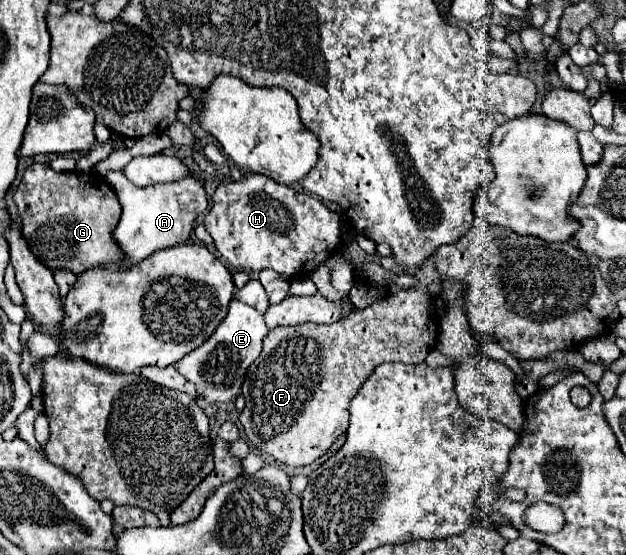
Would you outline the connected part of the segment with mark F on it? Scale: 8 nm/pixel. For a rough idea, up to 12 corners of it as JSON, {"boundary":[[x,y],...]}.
{"boundary":[[418,288],[336,324],[270,330],[240,422],[286,466],[348,430],[382,362],[420,364]]}

